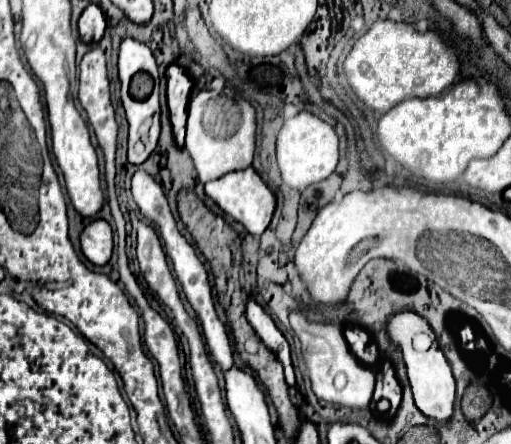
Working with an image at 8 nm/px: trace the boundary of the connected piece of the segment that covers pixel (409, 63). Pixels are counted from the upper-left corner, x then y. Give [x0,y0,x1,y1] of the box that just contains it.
[343,21,459,115]

